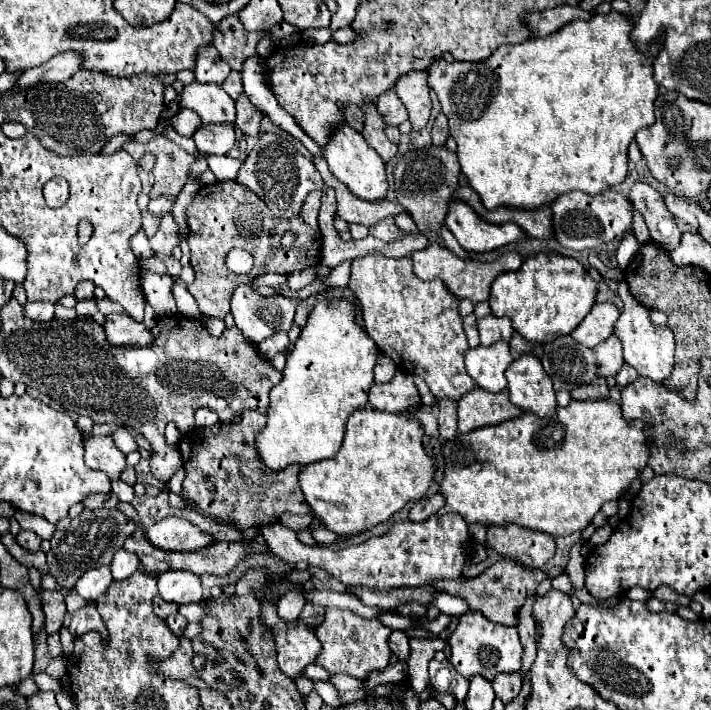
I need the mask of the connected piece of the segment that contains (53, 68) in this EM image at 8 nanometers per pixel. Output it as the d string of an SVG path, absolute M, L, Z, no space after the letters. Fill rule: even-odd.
M63 52L59 56L53 56L45 64L29 68L29 72L23 72L17 86L29 88L35 86L37 82L65 82L77 70L81 70L81 56L77 56L75 52Z

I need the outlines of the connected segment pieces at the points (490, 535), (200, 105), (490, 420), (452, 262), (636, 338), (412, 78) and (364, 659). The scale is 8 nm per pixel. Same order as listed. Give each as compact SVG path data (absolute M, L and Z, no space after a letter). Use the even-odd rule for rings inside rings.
M509 524L509 528L487 528L487 544L499 554L521 560L529 568L543 568L555 554L555 538L543 532L529 532L527 528L517 528L517 524Z
M187 84L181 92L179 108L189 108L197 112L203 124L235 126L235 100L217 84Z
M475 388L473 392L467 392L465 396L461 396L459 400L459 408L457 408L459 432L465 434L481 426L493 426L509 418L517 418L519 414L521 414L521 408L509 402L507 390L493 394L493 392Z
M431 242L427 248L417 250L411 254L413 258L413 272L421 278L421 280L433 280L433 278L441 278L445 282L445 286L459 298L469 298L473 304L487 300L489 298L489 290L491 284L495 280L495 276L499 272L513 272L521 266L523 258L519 252L505 252L499 260L495 260L495 264L487 264L487 262L477 262L477 260L463 260L459 256L455 256L451 250L447 250L445 246L441 246L439 242ZM491 276L491 278L487 278Z
M619 282L619 298L625 304L625 310L621 312L619 322L615 324L615 334L621 338L623 342L623 354L625 354L625 362L629 366L633 366L641 376L651 378L655 382L667 378L673 370L673 350L675 350L675 342L673 342L673 334L671 330L665 326L653 324L650 320L649 310L638 302L634 296L631 296L629 288L625 282ZM641 342L641 344L637 344Z
M407 72L395 84L395 92L409 112L409 122L415 132L421 132L431 114L431 100L425 72Z
M325 606L323 624L315 628L315 636L321 642L321 656L317 656L317 664L323 666L329 674L349 674L355 678L365 678L367 672L383 670L389 664L389 634L391 630L387 626L379 626L379 622L375 620L365 620L355 614L343 614L337 608Z

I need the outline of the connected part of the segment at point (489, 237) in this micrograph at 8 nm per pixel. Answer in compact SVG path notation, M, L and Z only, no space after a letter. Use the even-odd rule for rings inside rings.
M453 200L447 206L445 226L453 232L459 244L471 252L489 252L503 244L525 238L525 232L513 222L489 224L481 220L473 208L469 208L469 204L461 204L461 200Z

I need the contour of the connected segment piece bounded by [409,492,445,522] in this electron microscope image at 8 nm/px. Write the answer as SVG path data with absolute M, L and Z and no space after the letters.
M437 492L437 494L431 496L431 498L423 498L423 500L415 502L415 506L413 506L411 512L409 512L409 520L411 520L411 522L423 522L423 520L427 520L431 514L437 514L443 506L445 506L445 498Z

